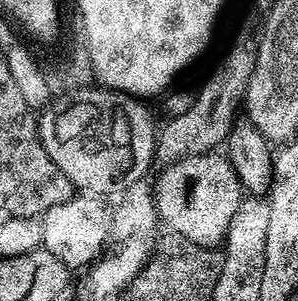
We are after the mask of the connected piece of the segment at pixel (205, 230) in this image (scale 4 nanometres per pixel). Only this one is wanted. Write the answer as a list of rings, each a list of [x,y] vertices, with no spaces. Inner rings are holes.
[[[216,150],[203,152],[201,156],[187,156],[159,170],[161,172],[156,180],[156,188],[154,184],[154,203],[159,223],[165,224],[172,234],[181,240],[188,240],[202,248],[219,249],[227,241],[234,214],[238,214],[238,206],[242,199],[240,180],[234,174],[234,166],[229,162],[227,155]]]

